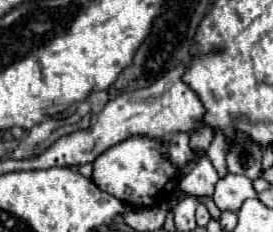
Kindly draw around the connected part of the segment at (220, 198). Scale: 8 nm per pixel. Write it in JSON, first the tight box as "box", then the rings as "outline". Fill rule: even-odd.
{"box":[213,174,257,212],"outline":[[[225,174],[215,184],[213,202],[217,204],[219,210],[233,210],[233,212],[237,212],[239,206],[247,198],[255,198],[255,196],[257,196],[257,192],[253,188],[253,180],[249,180],[247,176]]]}

